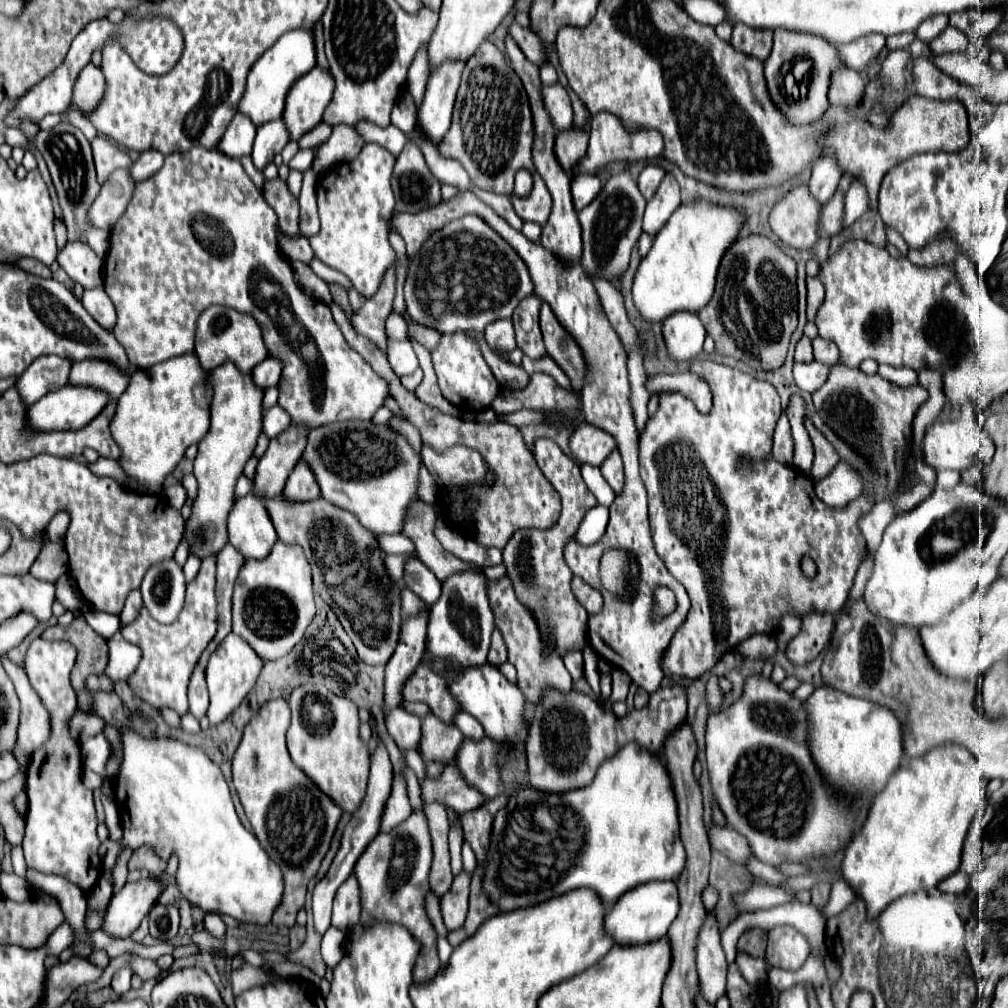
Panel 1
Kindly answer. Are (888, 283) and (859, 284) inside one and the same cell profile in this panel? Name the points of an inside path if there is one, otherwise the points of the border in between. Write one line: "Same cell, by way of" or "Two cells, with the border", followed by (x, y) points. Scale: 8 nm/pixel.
Same cell, by way of (890, 292)

